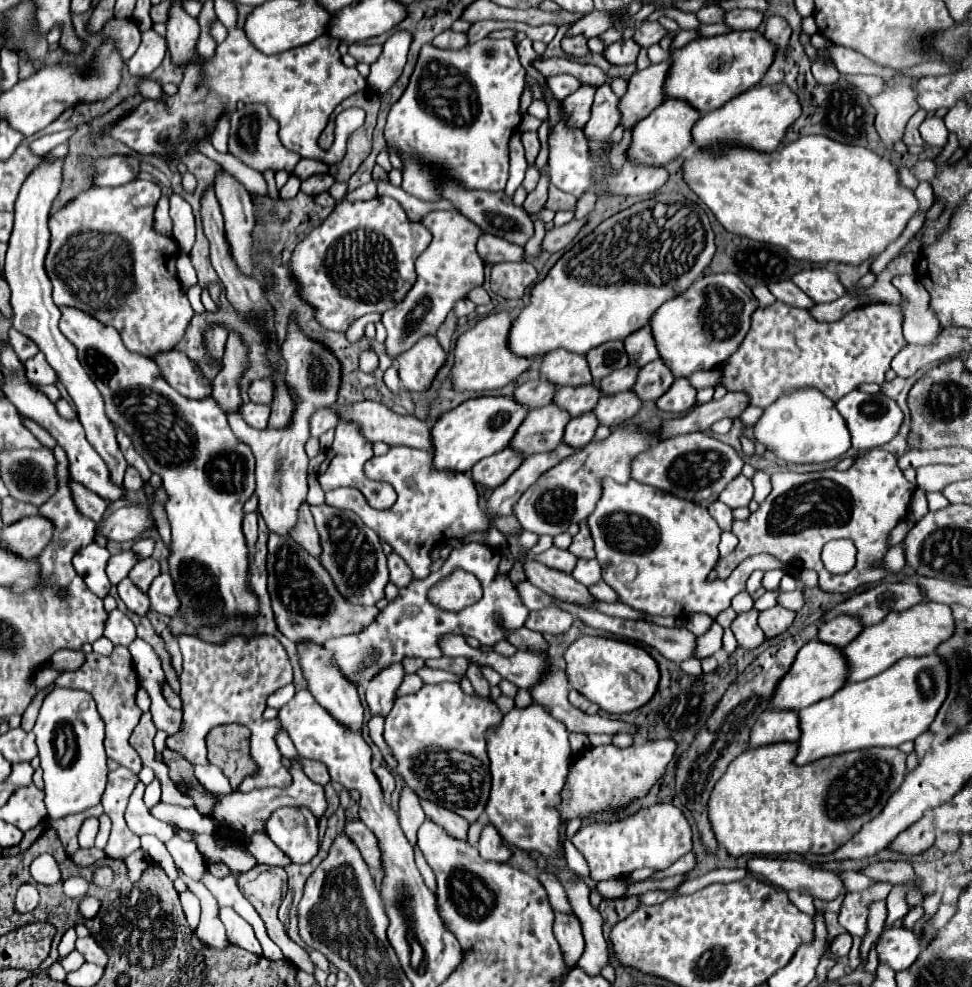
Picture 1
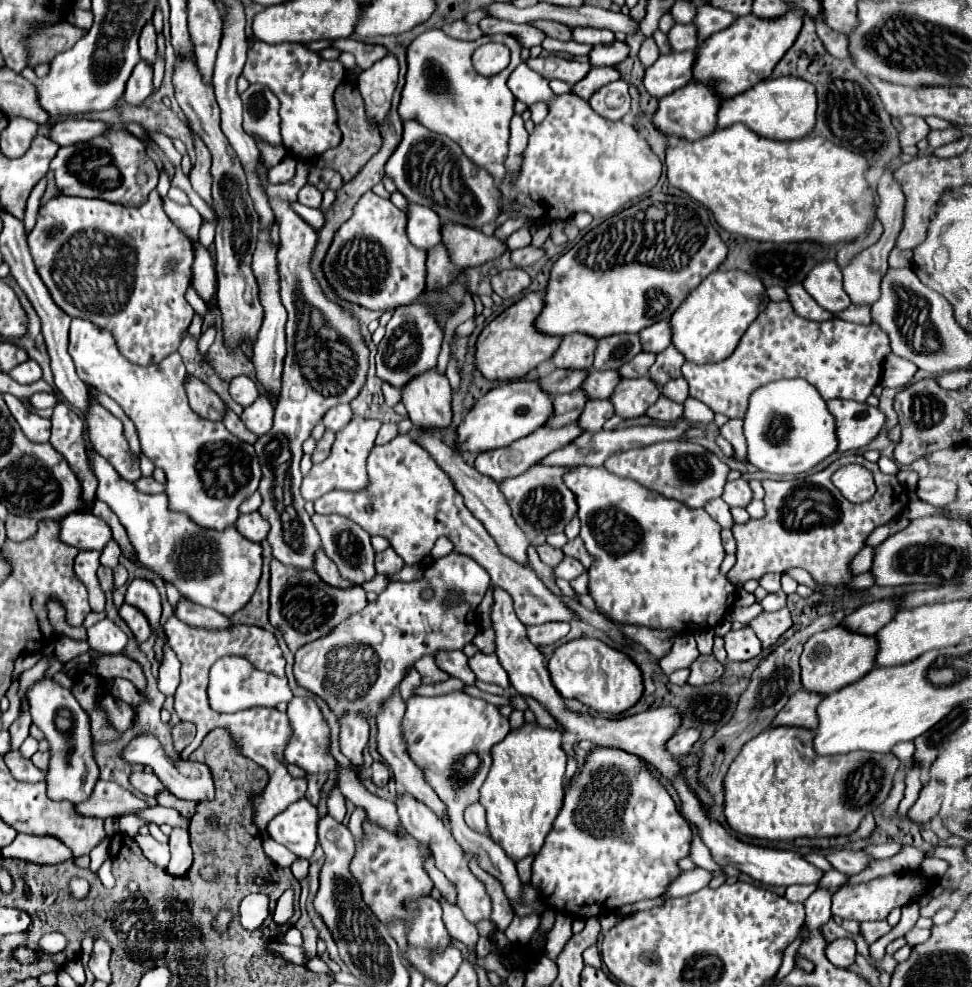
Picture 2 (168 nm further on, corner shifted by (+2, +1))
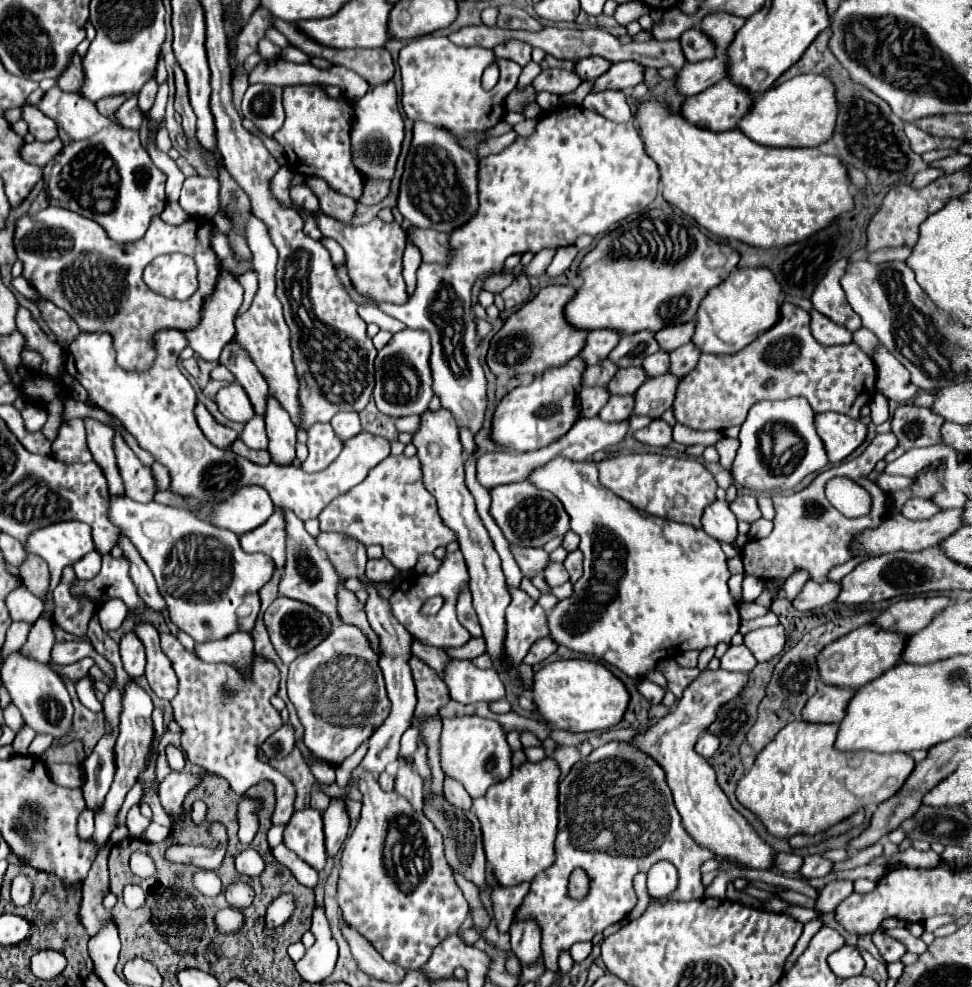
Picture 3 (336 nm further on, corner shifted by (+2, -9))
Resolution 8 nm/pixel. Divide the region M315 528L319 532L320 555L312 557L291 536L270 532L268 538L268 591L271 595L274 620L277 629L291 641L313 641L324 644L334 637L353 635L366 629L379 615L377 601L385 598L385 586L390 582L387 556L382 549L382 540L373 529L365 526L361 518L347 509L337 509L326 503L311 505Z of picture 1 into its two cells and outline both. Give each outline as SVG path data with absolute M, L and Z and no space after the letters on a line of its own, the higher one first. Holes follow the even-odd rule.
M322 503L311 505L310 513L319 532L319 564L328 571L336 591L348 604L356 607L377 605L377 601L385 598L384 589L390 582L387 556L382 549L380 537L350 510L337 509Z
M270 532L268 538L268 591L277 629L291 641L324 644L334 637L353 635L366 629L379 615L375 606L360 608L348 604L336 591L328 571L291 536Z

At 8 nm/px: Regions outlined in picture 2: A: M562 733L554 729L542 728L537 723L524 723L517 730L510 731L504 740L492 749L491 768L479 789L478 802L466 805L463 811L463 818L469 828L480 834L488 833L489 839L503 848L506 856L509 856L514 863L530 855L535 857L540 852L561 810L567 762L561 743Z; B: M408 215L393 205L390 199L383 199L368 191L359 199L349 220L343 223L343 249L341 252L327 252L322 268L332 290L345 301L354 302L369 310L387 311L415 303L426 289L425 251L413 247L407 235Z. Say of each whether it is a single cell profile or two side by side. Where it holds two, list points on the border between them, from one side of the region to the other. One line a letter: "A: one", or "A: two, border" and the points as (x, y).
A: two, border (478, 802), (485, 812), (486, 832)
B: one

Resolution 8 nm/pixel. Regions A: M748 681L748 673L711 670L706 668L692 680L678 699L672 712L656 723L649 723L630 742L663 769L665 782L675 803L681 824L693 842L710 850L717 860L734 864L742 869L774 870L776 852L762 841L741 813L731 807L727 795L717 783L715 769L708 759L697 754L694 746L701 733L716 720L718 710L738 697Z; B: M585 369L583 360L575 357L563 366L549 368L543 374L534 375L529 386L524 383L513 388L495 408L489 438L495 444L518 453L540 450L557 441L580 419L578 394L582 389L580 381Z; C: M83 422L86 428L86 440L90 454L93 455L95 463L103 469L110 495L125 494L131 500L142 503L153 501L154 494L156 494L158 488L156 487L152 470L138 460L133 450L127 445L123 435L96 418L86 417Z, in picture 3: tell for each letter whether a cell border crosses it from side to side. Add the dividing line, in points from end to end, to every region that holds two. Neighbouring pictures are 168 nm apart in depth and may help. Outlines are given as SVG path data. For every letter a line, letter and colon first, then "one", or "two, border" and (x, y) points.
A: one
B: one
C: two, border (114, 431), (112, 450), (115, 454), (115, 464), (122, 480), (124, 493)

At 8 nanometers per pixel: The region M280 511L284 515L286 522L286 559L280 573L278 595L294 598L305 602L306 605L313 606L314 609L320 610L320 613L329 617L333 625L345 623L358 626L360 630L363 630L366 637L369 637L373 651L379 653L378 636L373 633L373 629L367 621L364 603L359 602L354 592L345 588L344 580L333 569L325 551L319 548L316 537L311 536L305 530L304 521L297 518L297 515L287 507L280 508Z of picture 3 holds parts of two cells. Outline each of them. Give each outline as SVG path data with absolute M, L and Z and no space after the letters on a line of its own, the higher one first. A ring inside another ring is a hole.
M287 507L280 508L280 511L286 522L286 559L280 573L278 595L305 602L306 605L313 606L314 609L320 610L320 613L329 617L333 625L342 624L336 609L338 585L342 581L341 575L333 569L325 551L319 548L316 537L305 530L304 521L297 518L297 515Z
M344 580L338 585L337 612L342 623L358 626L363 630L366 637L369 637L370 646L373 651L379 653L378 636L373 633L373 629L367 621L364 603L359 602L357 596L351 590L345 588Z

